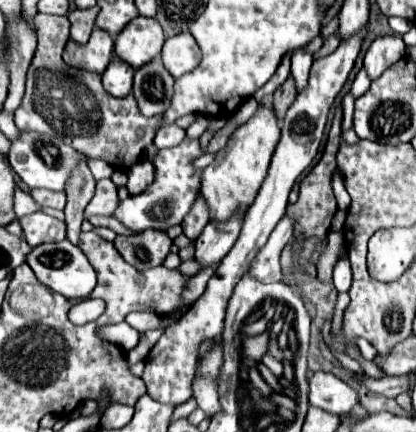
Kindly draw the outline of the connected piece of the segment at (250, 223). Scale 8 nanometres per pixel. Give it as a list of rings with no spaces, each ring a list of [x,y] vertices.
[[[368,25],[356,31],[352,37],[344,39],[338,49],[326,57],[314,59],[312,69],[310,69],[310,79],[304,91],[296,95],[296,101],[290,105],[286,111],[284,123],[282,123],[282,137],[278,141],[278,147],[274,151],[274,159],[270,163],[270,171],[252,203],[252,207],[246,213],[240,237],[236,245],[230,249],[230,253],[222,259],[218,271],[212,275],[204,295],[190,307],[188,315],[182,315],[178,323],[170,325],[150,355],[146,357],[146,369],[142,373],[142,381],[148,387],[148,393],[152,399],[158,399],[162,403],[174,403],[180,405],[192,397],[192,381],[194,381],[194,371],[196,371],[196,361],[198,361],[198,345],[206,339],[214,339],[222,335],[224,327],[224,317],[226,317],[226,305],[232,295],[234,285],[240,281],[244,271],[250,267],[254,255],[260,251],[260,247],[266,243],[268,235],[276,227],[276,223],[284,217],[286,205],[288,205],[288,195],[300,177],[300,173],[312,163],[312,159],[318,153],[322,135],[324,135],[324,125],[328,119],[328,111],[334,103],[334,97],[340,93],[344,87],[344,81],[348,79],[354,61],[358,57],[360,45],[368,33]]]

